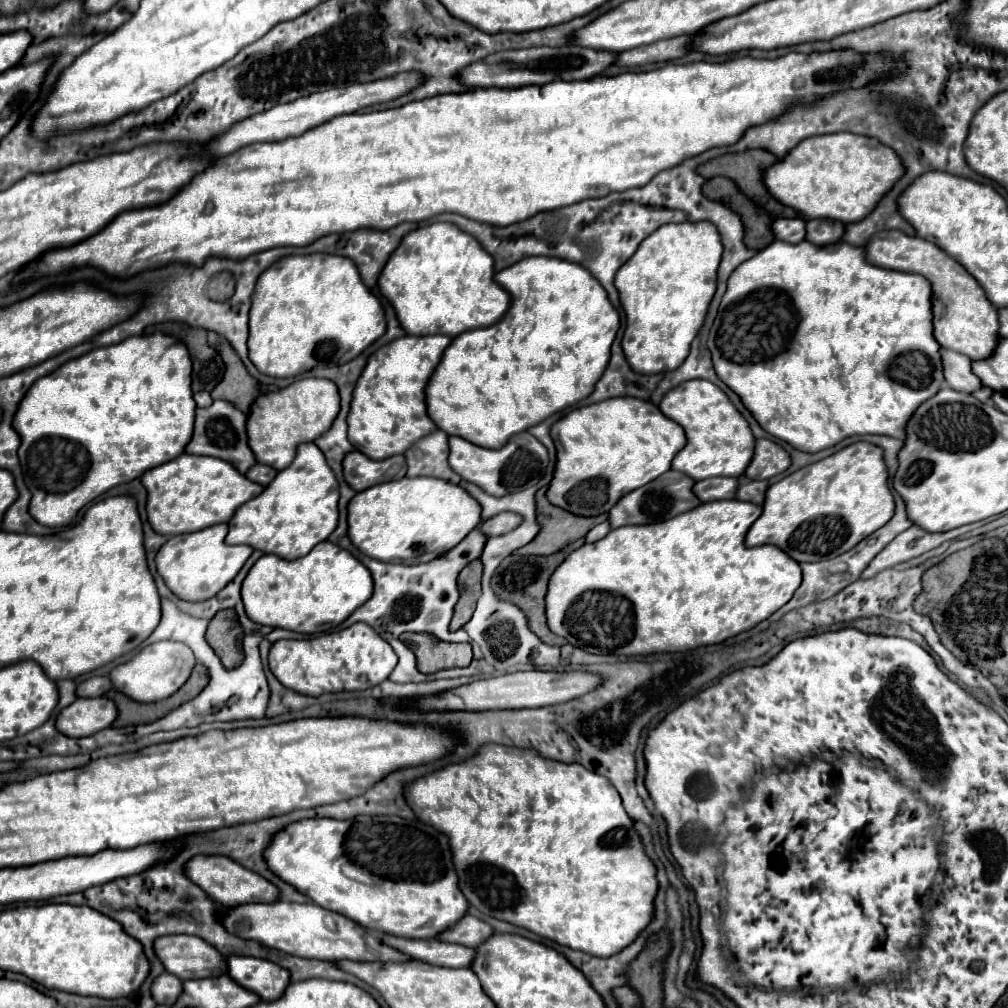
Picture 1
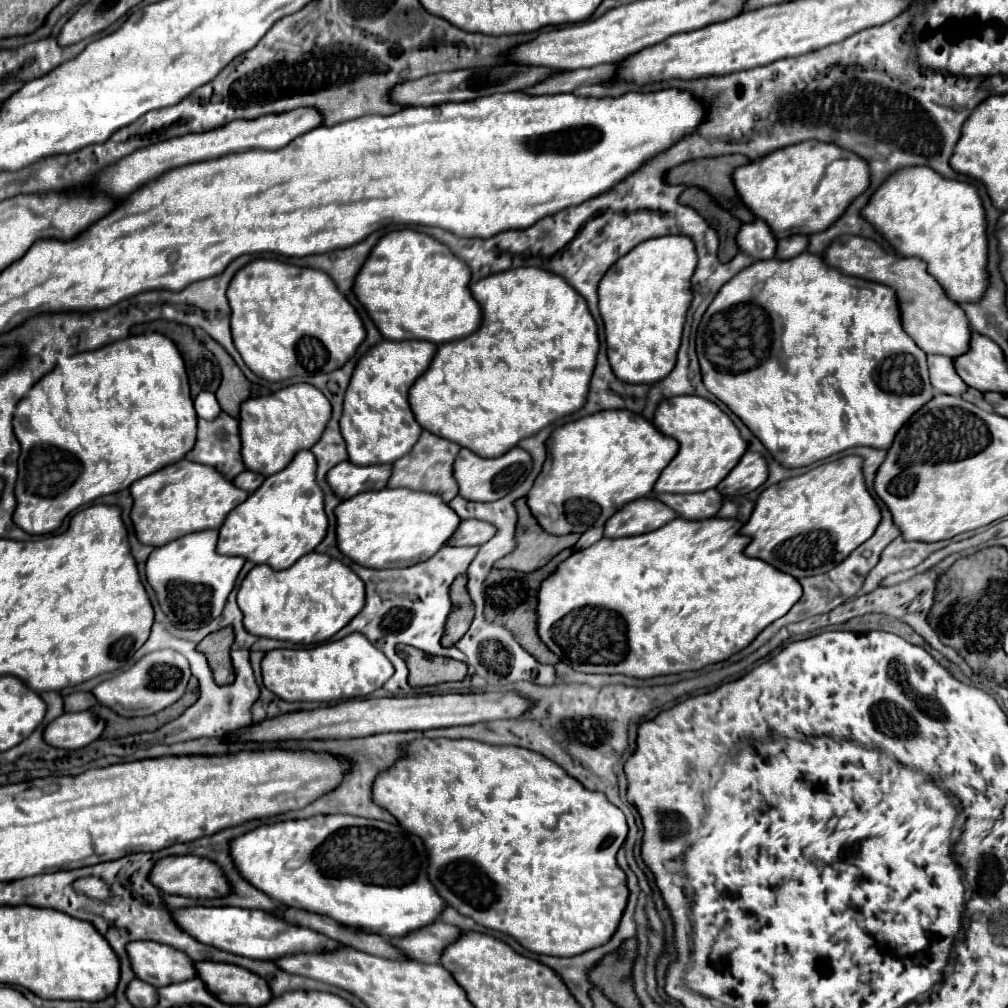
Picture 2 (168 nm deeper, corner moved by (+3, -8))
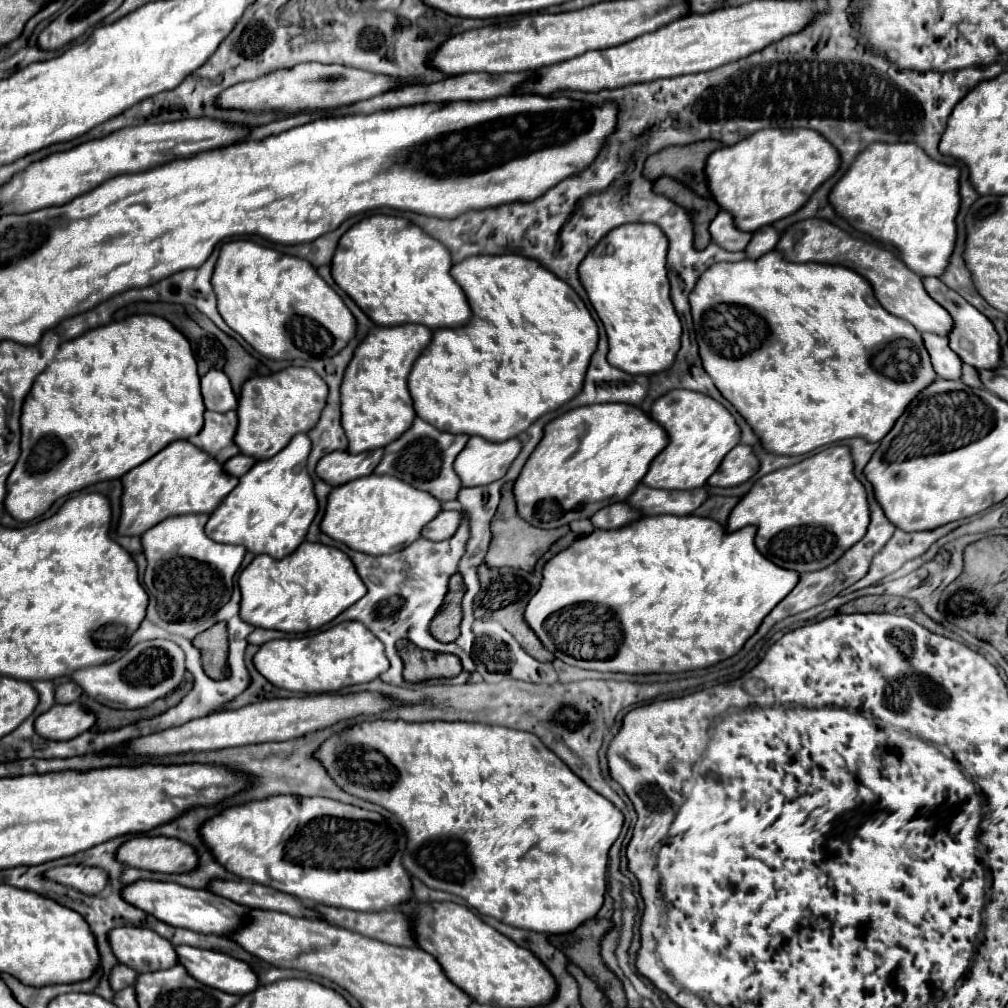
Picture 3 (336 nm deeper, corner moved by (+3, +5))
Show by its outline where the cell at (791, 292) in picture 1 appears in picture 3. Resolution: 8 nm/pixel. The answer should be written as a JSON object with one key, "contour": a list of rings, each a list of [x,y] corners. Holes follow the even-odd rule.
{"contour":[[[775,250],[769,254],[763,254],[757,260],[741,260],[741,262],[719,262],[713,264],[701,278],[697,280],[691,296],[691,314],[693,314],[693,324],[697,332],[697,342],[699,342],[699,352],[701,360],[705,366],[705,372],[713,378],[713,384],[719,388],[723,398],[727,398],[735,410],[747,420],[747,424],[753,428],[755,436],[761,440],[763,448],[771,454],[785,454],[785,456],[799,456],[807,454],[819,446],[847,440],[847,438],[865,438],[867,442],[879,442],[891,428],[893,422],[903,414],[905,406],[925,388],[929,382],[937,378],[929,354],[923,346],[921,332],[917,332],[915,326],[905,322],[903,318],[897,318],[889,314],[875,298],[873,288],[867,284],[865,278],[855,274],[853,270],[845,266],[835,266],[835,264],[795,264],[787,262],[777,254]]]}

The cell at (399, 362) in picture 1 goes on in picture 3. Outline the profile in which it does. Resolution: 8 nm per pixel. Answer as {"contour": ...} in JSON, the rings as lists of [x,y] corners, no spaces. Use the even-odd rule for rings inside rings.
{"contour":[[[403,324],[403,326],[375,326],[367,338],[357,346],[341,384],[341,424],[345,430],[345,436],[349,440],[349,452],[365,452],[375,448],[385,448],[393,438],[401,436],[409,426],[413,424],[415,410],[413,400],[407,388],[407,376],[411,372],[413,362],[419,358],[419,354],[425,350],[425,346],[431,342],[431,328],[421,324]]]}

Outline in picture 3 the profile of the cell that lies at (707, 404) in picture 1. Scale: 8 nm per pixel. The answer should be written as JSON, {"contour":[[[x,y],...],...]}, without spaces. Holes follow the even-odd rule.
{"contour":[[[671,390],[669,394],[657,398],[657,402],[653,402],[651,408],[651,418],[655,422],[659,422],[659,426],[667,432],[669,436],[669,444],[661,450],[661,454],[657,454],[657,458],[653,458],[645,478],[641,480],[645,486],[653,486],[659,490],[693,490],[693,488],[701,488],[705,486],[707,478],[717,470],[717,466],[721,464],[723,456],[739,444],[739,426],[735,422],[735,418],[727,412],[725,406],[721,406],[717,400],[709,398],[707,394],[693,394],[691,390]]]}

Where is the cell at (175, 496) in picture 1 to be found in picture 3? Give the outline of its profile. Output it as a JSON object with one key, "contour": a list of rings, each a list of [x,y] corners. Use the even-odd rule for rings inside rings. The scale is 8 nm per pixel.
{"contour":[[[187,440],[173,442],[165,446],[159,454],[133,468],[121,478],[123,496],[121,496],[121,518],[117,524],[119,536],[141,536],[151,526],[161,520],[177,514],[211,514],[221,500],[237,486],[239,478],[233,478],[223,472],[223,466],[209,458],[203,450],[197,450]]]}

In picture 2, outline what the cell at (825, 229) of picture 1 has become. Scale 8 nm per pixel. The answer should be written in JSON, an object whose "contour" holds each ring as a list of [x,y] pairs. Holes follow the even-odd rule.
{"contour":[[[791,235],[779,241],[779,249],[777,249],[777,259],[793,259],[797,255],[801,255],[803,251],[807,251],[809,247],[809,237],[807,235]]]}

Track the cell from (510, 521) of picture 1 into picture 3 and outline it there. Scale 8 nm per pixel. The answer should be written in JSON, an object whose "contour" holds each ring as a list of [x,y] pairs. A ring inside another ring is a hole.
{"contour":[[[439,512],[429,524],[425,524],[425,528],[421,530],[421,536],[427,540],[451,538],[459,526],[459,520],[461,520],[459,512]]]}

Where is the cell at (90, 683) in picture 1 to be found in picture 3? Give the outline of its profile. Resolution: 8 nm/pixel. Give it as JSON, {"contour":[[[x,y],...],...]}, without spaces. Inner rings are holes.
{"contour":[[[67,682],[67,684],[61,684],[55,688],[55,702],[57,704],[71,704],[71,702],[77,702],[81,694],[83,694],[83,690],[77,684]]]}

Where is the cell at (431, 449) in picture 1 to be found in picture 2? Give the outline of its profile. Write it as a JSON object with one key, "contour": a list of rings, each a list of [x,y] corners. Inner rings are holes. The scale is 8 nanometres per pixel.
{"contour":[[[423,431],[413,449],[393,463],[393,475],[389,479],[389,487],[407,487],[415,491],[429,491],[439,495],[445,503],[457,495],[457,483],[453,479],[453,459],[461,447],[443,437],[437,437],[429,431]]]}

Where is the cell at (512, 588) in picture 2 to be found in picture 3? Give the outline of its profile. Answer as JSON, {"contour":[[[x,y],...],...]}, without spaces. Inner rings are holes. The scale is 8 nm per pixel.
{"contour":[[[567,532],[563,538],[559,538],[551,550],[537,562],[535,566],[535,572],[529,574],[529,572],[523,572],[523,570],[509,570],[509,568],[497,568],[497,570],[489,570],[485,564],[479,566],[479,582],[481,582],[481,592],[475,596],[475,602],[473,602],[473,608],[475,608],[475,618],[479,620],[493,620],[493,622],[499,622],[505,630],[509,630],[509,634],[513,634],[513,638],[521,644],[521,648],[531,654],[533,658],[537,658],[539,662],[553,662],[553,654],[545,652],[545,648],[541,646],[539,638],[535,636],[535,632],[527,626],[525,618],[523,618],[523,610],[527,606],[527,602],[531,600],[531,596],[539,590],[539,584],[541,584],[541,570],[545,566],[545,562],[555,556],[557,552],[569,548],[573,542],[575,542],[575,534],[573,532]]]}

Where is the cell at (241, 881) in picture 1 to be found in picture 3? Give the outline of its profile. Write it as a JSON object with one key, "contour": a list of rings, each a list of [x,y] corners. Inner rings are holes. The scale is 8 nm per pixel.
{"contour":[[[135,836],[117,848],[115,858],[131,868],[177,874],[197,866],[197,854],[181,840],[167,836]]]}

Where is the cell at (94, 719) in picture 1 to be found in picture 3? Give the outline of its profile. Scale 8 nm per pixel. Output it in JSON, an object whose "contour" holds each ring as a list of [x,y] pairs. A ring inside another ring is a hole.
{"contour":[[[79,702],[55,704],[35,718],[35,730],[47,740],[69,740],[87,732],[95,724],[95,714],[85,710]]]}

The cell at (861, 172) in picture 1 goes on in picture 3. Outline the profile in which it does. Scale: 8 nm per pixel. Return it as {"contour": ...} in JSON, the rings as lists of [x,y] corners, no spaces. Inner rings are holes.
{"contour":[[[759,130],[731,146],[717,148],[705,160],[707,186],[717,206],[733,216],[743,232],[759,230],[799,210],[819,184],[835,174],[837,152],[813,130]]]}

